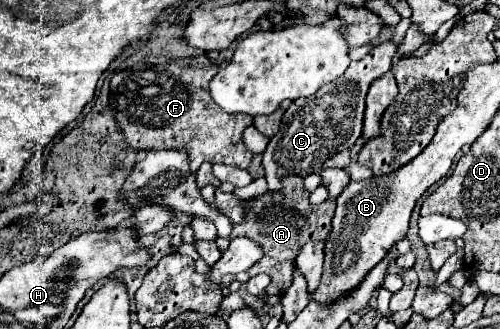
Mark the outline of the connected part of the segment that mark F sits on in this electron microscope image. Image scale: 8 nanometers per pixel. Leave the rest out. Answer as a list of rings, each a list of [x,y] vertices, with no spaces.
[[[186,58],[158,66],[142,62],[130,70],[116,72],[110,82],[110,106],[130,146],[136,150],[188,150],[190,168],[194,170],[198,170],[202,162],[248,168],[252,162],[252,152],[244,146],[242,134],[248,126],[252,126],[254,118],[250,114],[228,114],[212,102],[208,84],[216,72],[218,66],[208,58]]]

